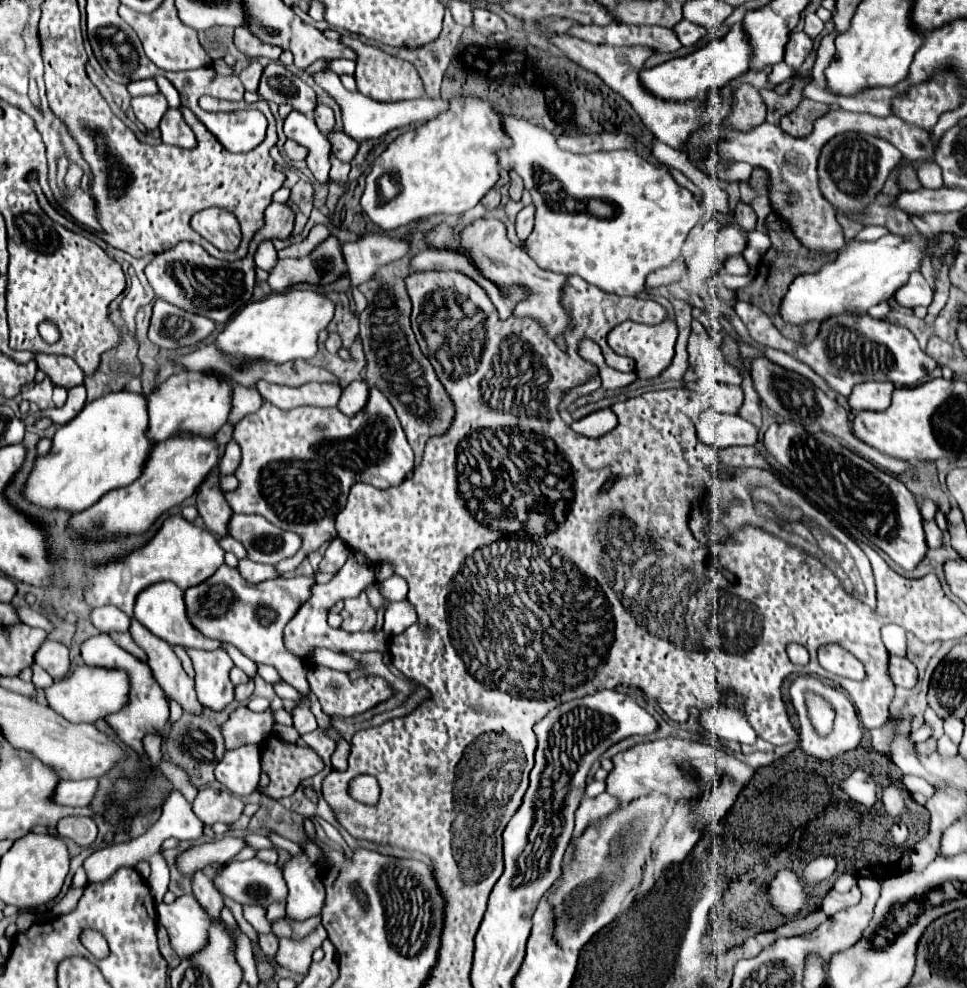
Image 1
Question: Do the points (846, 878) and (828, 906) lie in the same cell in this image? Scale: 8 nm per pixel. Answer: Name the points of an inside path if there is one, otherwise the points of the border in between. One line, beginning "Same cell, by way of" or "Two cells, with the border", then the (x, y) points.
Two cells, with the border (832, 890), (838, 891), (839, 893), (843, 894), (848, 893), (855, 885), (858, 885)

